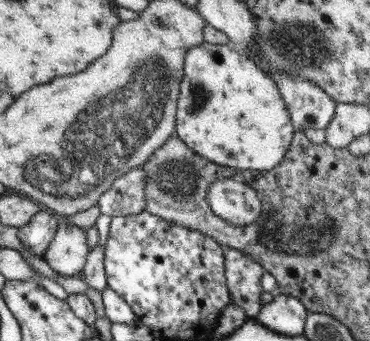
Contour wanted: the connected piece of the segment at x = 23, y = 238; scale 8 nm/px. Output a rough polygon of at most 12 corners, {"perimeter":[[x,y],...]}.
{"perimeter":[[48,210],[34,214],[17,229],[17,238],[41,258],[53,238],[58,218]]}

